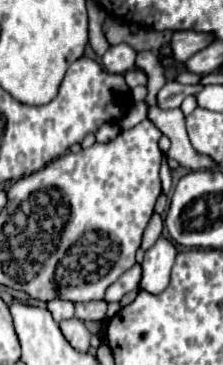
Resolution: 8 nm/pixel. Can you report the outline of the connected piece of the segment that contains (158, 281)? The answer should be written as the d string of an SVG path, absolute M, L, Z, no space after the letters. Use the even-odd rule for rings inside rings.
M160 237L144 255L142 261L142 281L140 287L148 293L162 293L170 283L170 271L176 259L176 247L166 239Z

